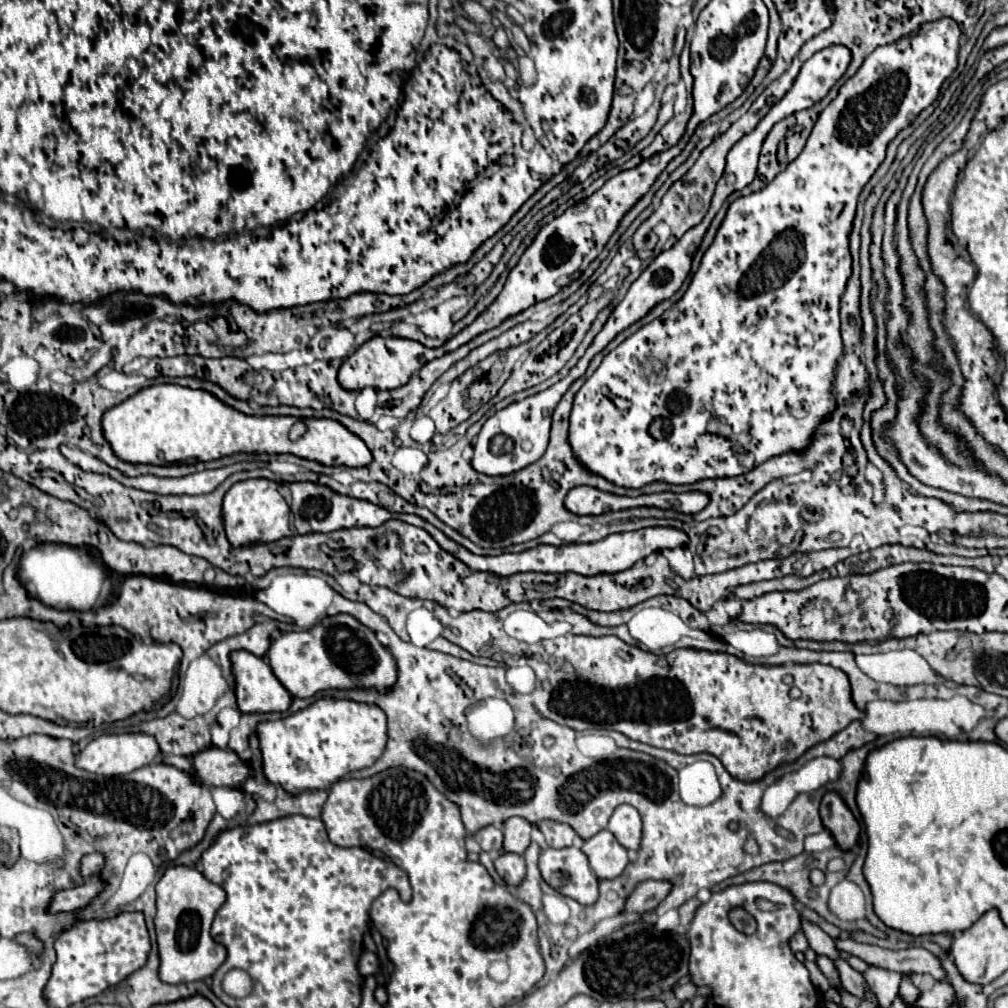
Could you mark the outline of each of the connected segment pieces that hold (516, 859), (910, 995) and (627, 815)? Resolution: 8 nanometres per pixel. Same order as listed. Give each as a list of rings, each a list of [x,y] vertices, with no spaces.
[[[504,852],[494,860],[494,866],[498,870],[498,874],[510,884],[516,886],[522,882],[524,874],[526,874],[526,866],[524,866],[524,858],[520,854],[514,852]]]
[[[902,974],[902,982],[900,982],[900,992],[902,992],[902,1000],[912,1004],[914,1000],[918,1000],[920,996],[920,990],[912,984],[910,980],[910,974]]]
[[[630,804],[616,806],[608,820],[608,830],[626,850],[630,852],[638,850],[642,838],[642,820],[636,808],[632,808]]]

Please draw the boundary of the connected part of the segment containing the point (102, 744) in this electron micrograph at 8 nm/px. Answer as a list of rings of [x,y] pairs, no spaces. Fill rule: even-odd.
[[[128,732],[128,734],[102,734],[94,738],[76,758],[76,766],[94,774],[102,776],[120,776],[128,774],[136,768],[142,768],[150,762],[154,762],[160,754],[160,746],[156,744],[156,738],[144,732]]]

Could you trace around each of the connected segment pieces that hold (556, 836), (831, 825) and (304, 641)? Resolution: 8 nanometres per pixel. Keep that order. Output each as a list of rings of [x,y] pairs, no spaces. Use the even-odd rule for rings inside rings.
[[[542,820],[538,824],[538,828],[544,834],[546,844],[552,848],[566,848],[566,846],[574,844],[576,832],[568,824],[556,824],[554,820]]]
[[[836,792],[824,794],[822,804],[820,804],[820,818],[822,818],[824,828],[830,830],[830,834],[834,836],[836,844],[842,850],[850,850],[856,844],[860,824]]]
[[[348,614],[326,616],[310,630],[280,634],[272,640],[266,660],[282,686],[298,698],[310,698],[316,692],[330,688],[348,690],[366,686],[388,690],[398,676],[392,654],[376,640],[370,628]]]

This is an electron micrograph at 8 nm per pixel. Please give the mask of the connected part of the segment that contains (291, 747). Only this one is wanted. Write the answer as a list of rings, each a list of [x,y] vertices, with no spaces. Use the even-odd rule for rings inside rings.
[[[318,698],[310,706],[298,710],[292,716],[280,720],[266,720],[256,726],[262,752],[262,770],[268,782],[282,786],[290,796],[298,796],[306,790],[328,790],[336,780],[354,770],[372,766],[386,746],[386,714],[376,704],[362,704],[354,700]]]

